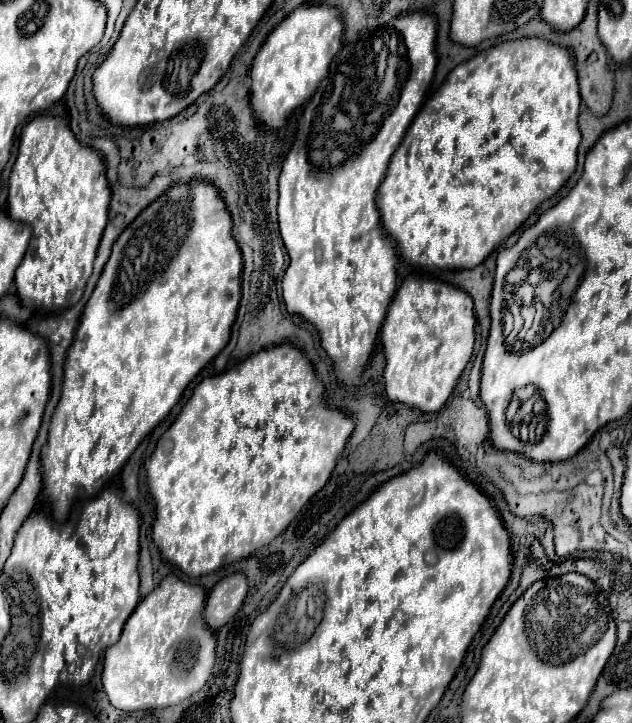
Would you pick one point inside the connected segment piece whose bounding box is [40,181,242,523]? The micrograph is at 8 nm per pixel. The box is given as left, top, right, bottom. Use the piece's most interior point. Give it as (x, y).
(165, 302)

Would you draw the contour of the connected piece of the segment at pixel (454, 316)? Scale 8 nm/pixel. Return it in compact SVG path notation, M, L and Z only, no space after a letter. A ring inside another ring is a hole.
M406 277L396 291L396 297L388 309L384 327L382 327L382 345L384 345L384 355L386 355L386 369L384 369L384 379L386 379L386 393L394 403L404 403L408 407L420 409L422 413L434 413L438 411L454 393L460 375L472 355L474 349L474 327L476 327L476 317L474 317L474 305L472 297L456 289L448 283L440 283L438 279L428 279L428 277Z

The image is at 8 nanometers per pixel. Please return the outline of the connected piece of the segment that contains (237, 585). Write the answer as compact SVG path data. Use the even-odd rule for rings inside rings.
M230 573L224 579L220 579L206 599L206 609L204 609L206 625L212 631L224 627L242 607L246 593L248 593L248 583L244 573Z

